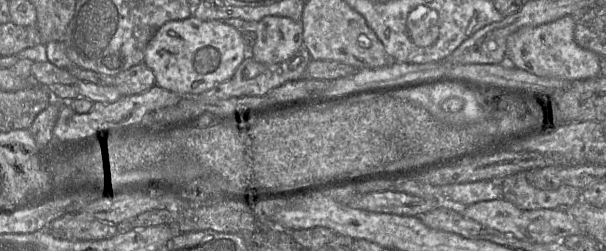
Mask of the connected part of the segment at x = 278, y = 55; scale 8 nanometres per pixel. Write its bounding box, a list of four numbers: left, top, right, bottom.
[250,16,303,64]

